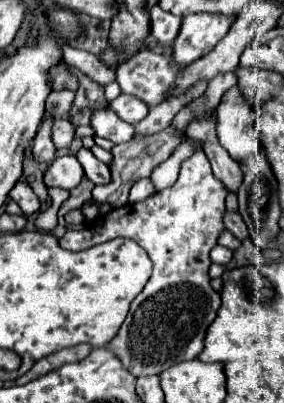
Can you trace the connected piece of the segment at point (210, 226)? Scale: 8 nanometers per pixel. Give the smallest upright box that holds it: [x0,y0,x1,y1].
[58,147,228,377]

